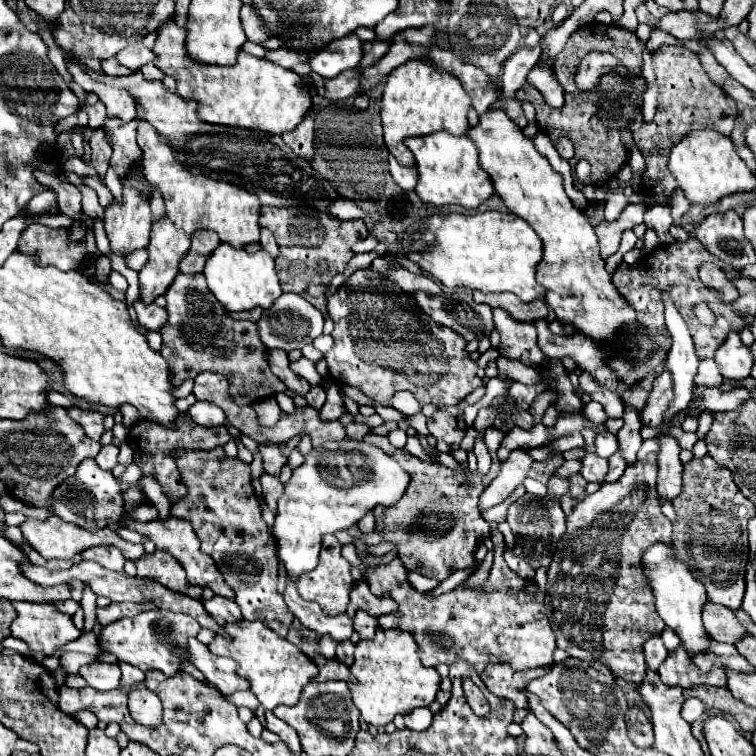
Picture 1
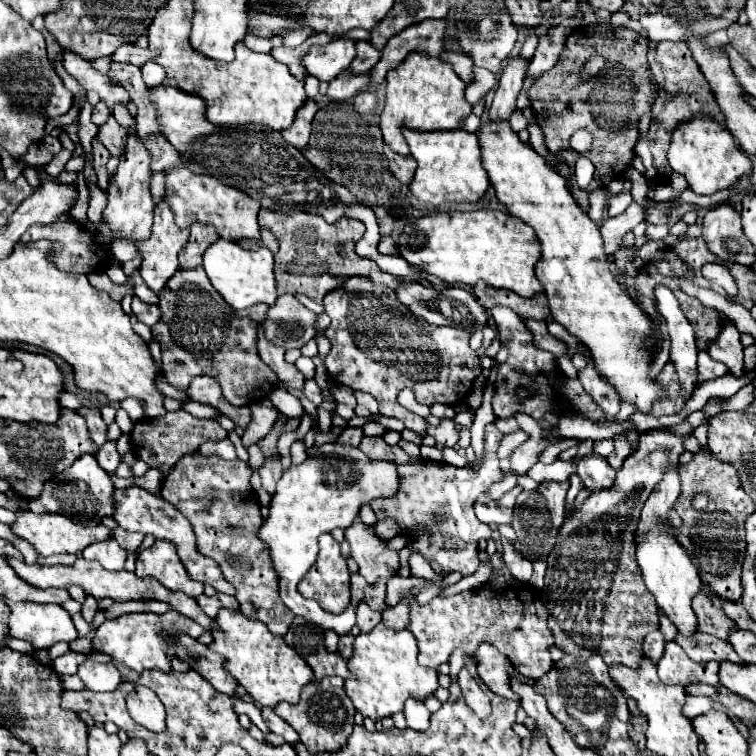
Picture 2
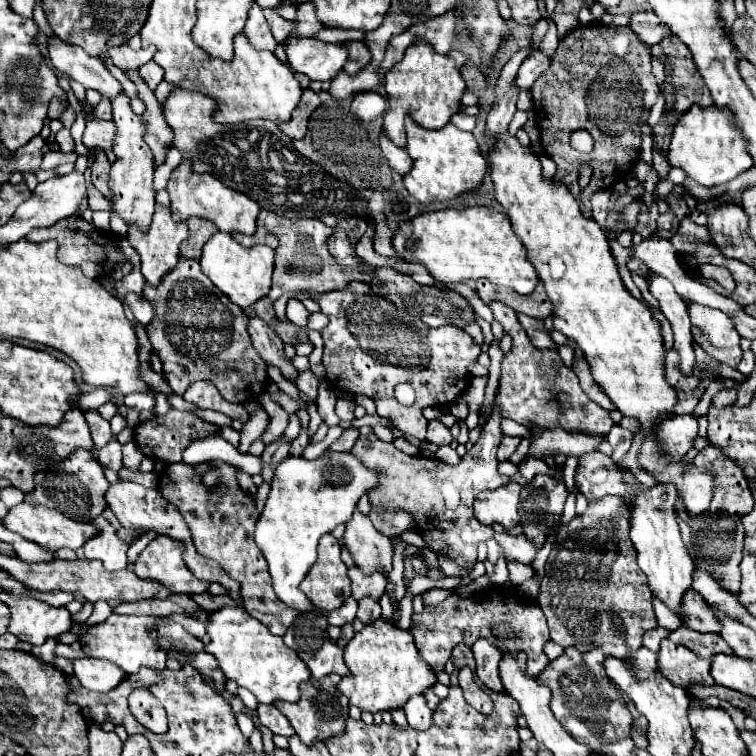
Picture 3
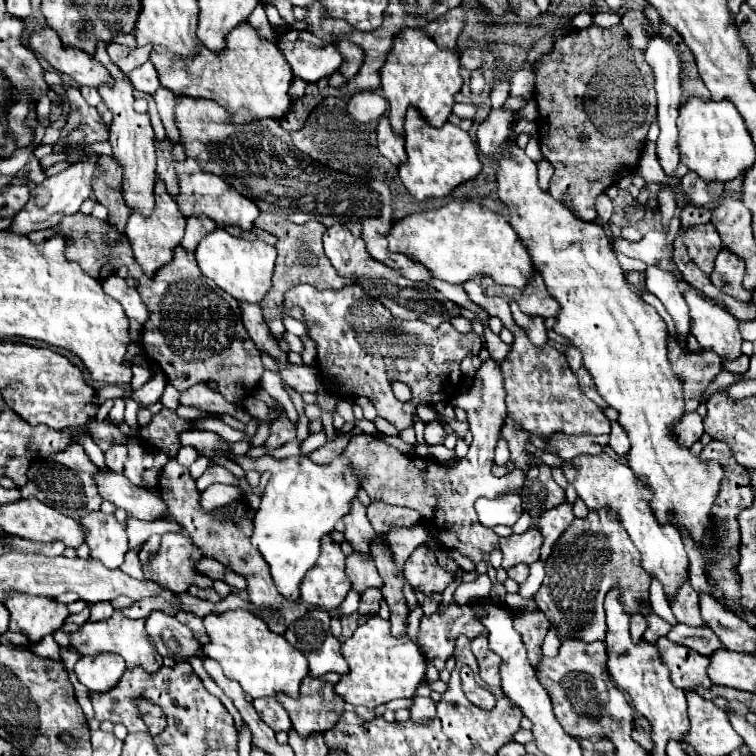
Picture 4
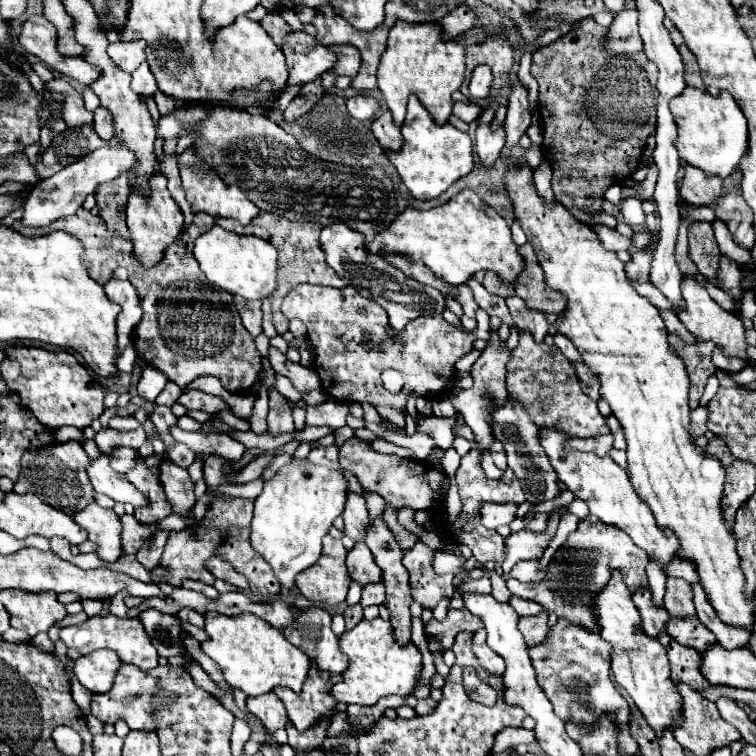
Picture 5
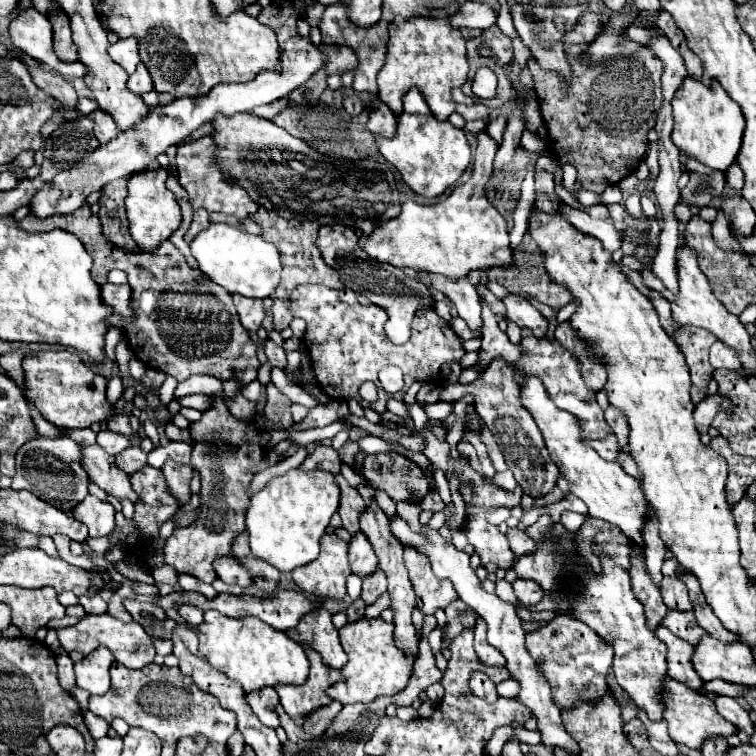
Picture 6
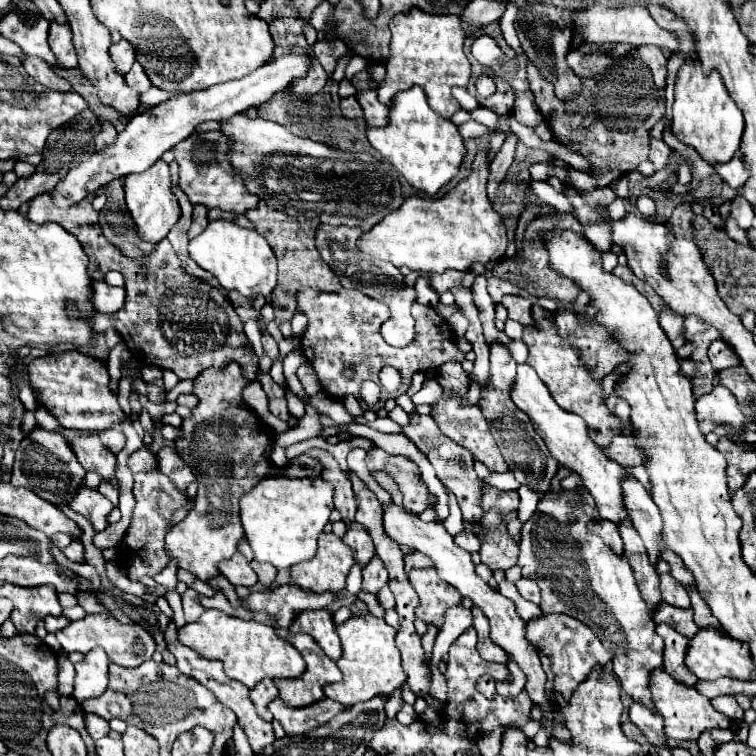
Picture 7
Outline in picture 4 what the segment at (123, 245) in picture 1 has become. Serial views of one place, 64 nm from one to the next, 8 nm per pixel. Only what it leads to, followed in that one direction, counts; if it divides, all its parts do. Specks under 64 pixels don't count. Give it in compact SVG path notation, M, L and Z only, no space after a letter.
M100 42L96 46L96 52L92 54L92 58L100 60L100 64L104 64L104 68L108 68L108 72L112 72L112 80L116 80L116 84L112 84L112 88L98 88L98 92L102 96L102 102L114 112L108 142L112 144L112 152L124 170L124 200L130 210L138 210L140 214L148 216L148 214L152 214L152 208L154 208L154 182L156 182L156 154L154 154L156 140L154 140L154 130L150 126L150 116L134 110L136 98L132 94L134 88L132 88L130 76L126 72L120 72L110 62L104 42Z

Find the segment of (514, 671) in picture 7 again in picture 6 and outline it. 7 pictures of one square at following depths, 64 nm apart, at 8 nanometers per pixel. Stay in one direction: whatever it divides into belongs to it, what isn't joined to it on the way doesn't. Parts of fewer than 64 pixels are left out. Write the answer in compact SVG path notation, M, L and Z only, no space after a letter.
M509 678L496 686L497 693L503 698L514 698L520 690L519 684L512 678Z

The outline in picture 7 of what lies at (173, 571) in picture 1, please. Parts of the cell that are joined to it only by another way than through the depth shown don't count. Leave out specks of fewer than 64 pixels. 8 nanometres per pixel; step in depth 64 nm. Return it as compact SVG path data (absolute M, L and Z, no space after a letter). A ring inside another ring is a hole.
M228 362L224 368L216 370L216 368L208 368L204 372L200 372L198 378L194 378L194 390L192 394L200 400L200 404L196 408L192 408L192 416L184 418L182 426L180 426L180 436L176 438L174 446L178 448L178 456L192 468L196 482L198 482L198 494L194 498L194 506L190 508L188 516L174 524L168 534L166 534L166 552L170 558L178 560L178 566L184 570L190 570L196 578L200 580L208 580L212 576L218 574L218 562L220 560L228 560L238 552L238 544L244 538L242 532L242 524L240 524L240 516L238 516L238 500L242 496L242 492L248 492L252 486L256 486L262 478L272 476L272 470L278 470L276 464L270 460L272 448L274 448L274 432L262 432L262 422L258 418L258 414L252 408L244 406L244 398L242 398L242 390L250 384L250 380L244 378L242 368L238 362ZM228 424L230 426L230 436L226 436L226 440L222 440L222 446L204 446L200 442L204 440L194 440L194 430L200 430L200 426L222 426Z

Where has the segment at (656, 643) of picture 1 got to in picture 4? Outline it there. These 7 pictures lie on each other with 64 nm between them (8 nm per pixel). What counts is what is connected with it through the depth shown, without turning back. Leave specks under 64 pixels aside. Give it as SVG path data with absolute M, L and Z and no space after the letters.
M642 604L640 608L642 608L642 612L646 616L646 622L648 622L648 628L644 632L644 640L648 640L648 642L654 644L660 636L666 636L670 632L670 622L666 622L658 614L654 614L648 604Z

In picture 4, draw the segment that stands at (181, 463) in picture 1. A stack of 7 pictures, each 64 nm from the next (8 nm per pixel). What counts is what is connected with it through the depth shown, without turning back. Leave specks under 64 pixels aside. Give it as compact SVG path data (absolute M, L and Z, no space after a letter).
M168 460L168 464L162 468L160 478L158 478L158 488L162 494L162 500L168 506L168 512L172 512L172 518L176 522L182 524L182 528L186 530L186 534L192 538L192 542L204 552L204 556L214 558L218 562L222 562L224 566L228 566L230 570L234 570L236 574L244 576L248 582L248 600L252 604L256 604L258 608L274 608L278 610L278 614L268 622L268 626L278 632L284 634L286 628L298 620L300 616L306 614L306 608L298 608L298 604L292 604L290 600L284 600L284 596L280 596L276 592L276 586L272 584L272 576L268 572L268 564L264 564L264 558L260 556L260 552L256 552L256 548L252 548L250 544L250 534L252 534L252 520L244 518L244 516L236 516L234 520L216 520L212 514L204 514L198 506L200 500L200 492L196 488L196 482L190 478L188 468L180 466L176 460Z

